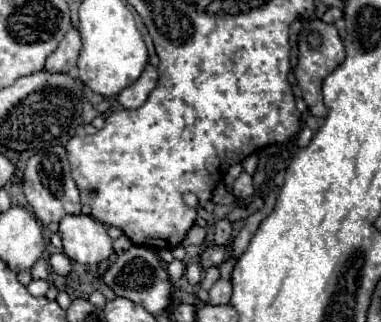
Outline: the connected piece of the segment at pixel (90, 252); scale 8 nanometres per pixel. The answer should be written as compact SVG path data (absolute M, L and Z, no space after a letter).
M66 215L60 221L58 235L64 245L64 255L68 255L76 263L84 263L84 265L100 263L114 253L114 239L108 235L108 227L96 221L92 215Z

